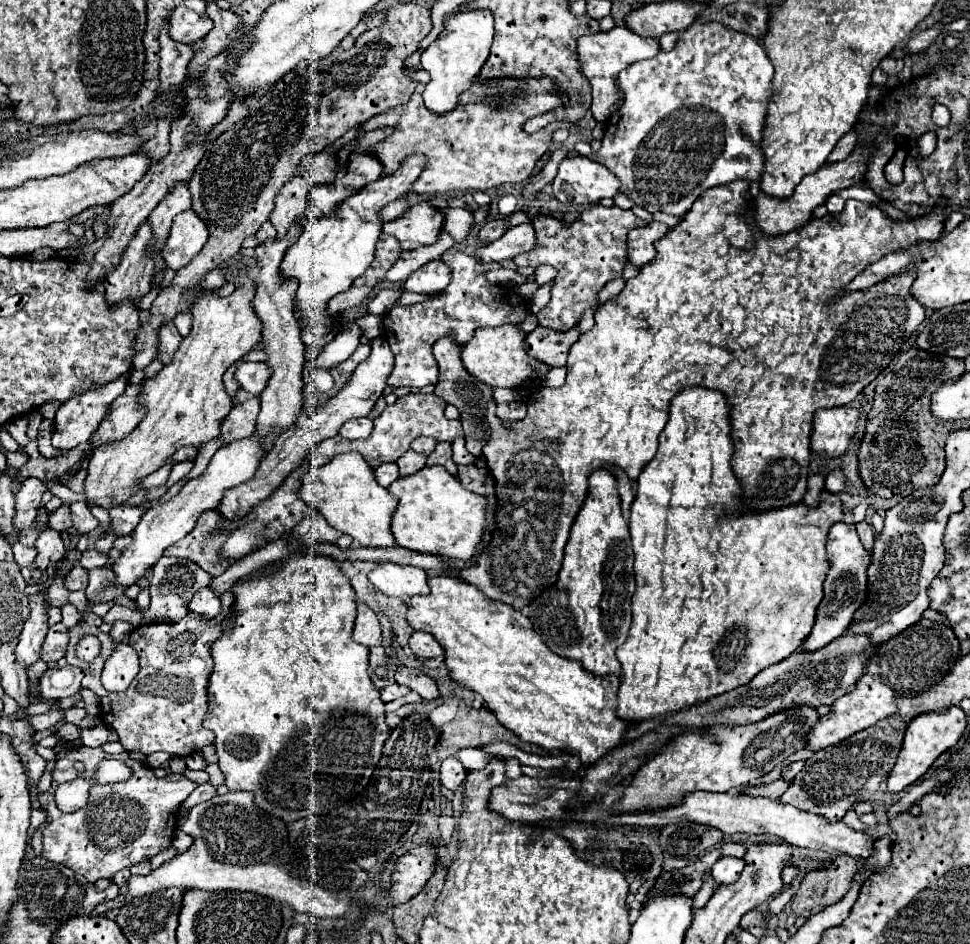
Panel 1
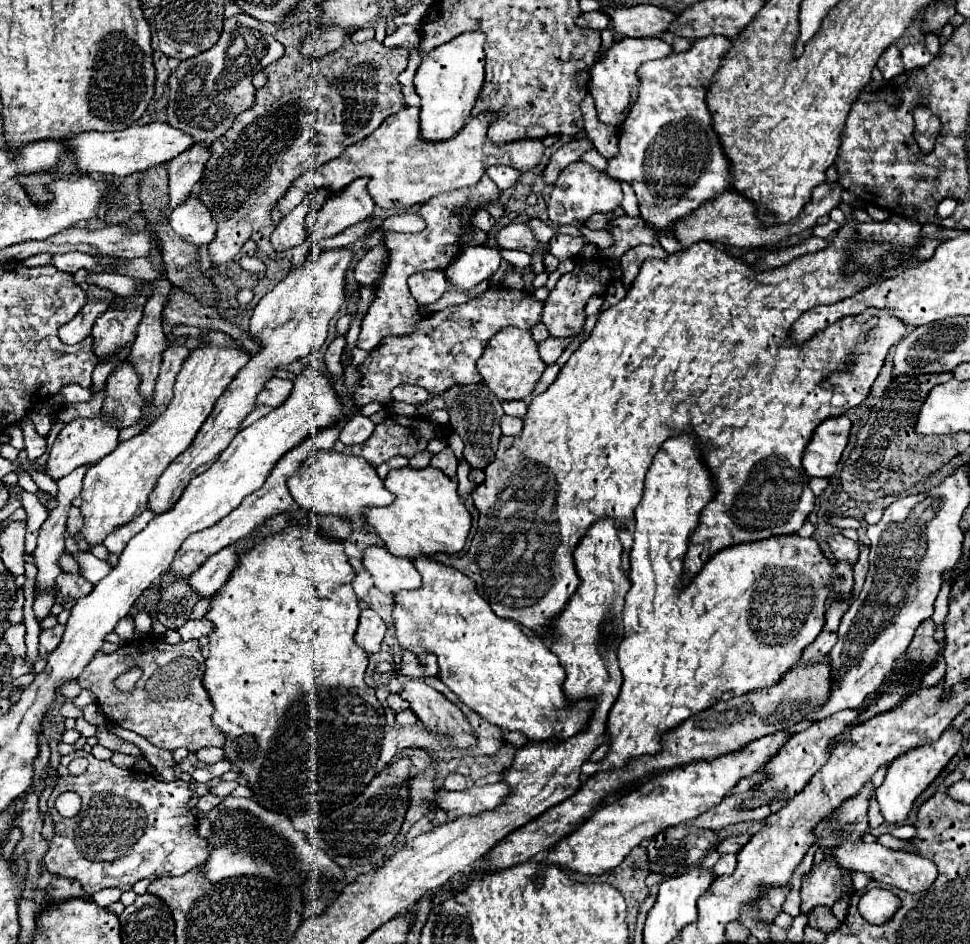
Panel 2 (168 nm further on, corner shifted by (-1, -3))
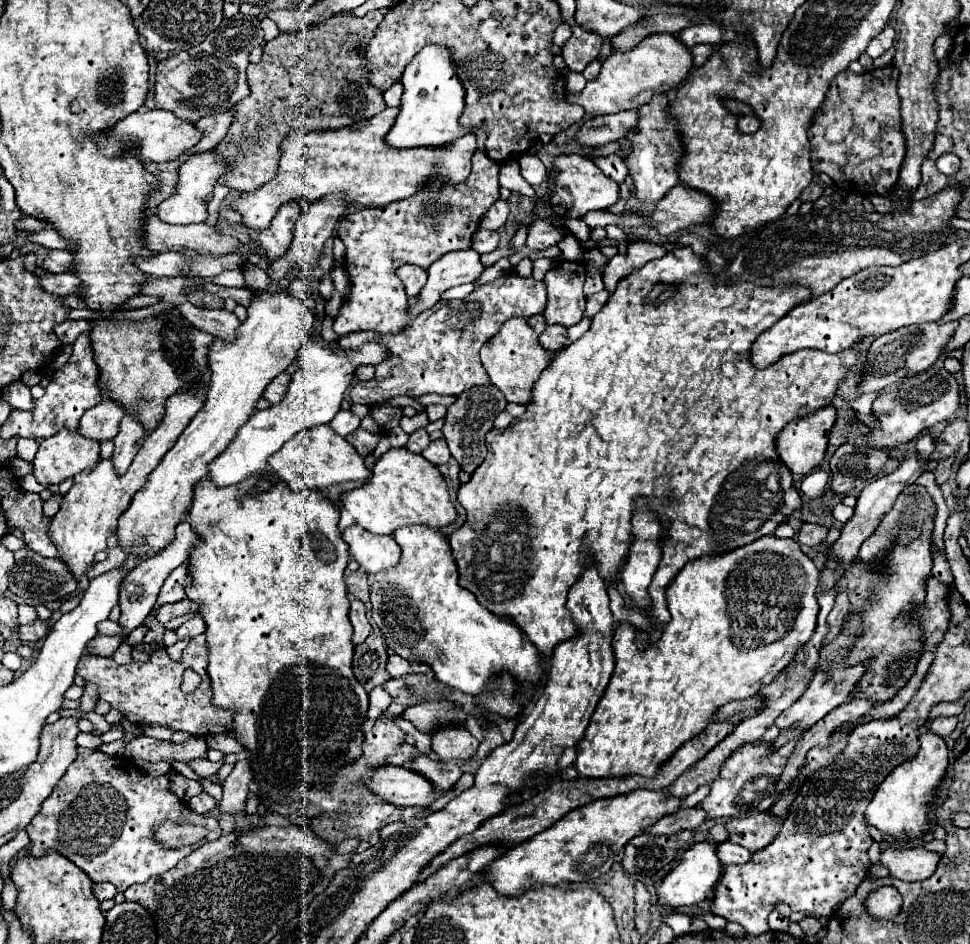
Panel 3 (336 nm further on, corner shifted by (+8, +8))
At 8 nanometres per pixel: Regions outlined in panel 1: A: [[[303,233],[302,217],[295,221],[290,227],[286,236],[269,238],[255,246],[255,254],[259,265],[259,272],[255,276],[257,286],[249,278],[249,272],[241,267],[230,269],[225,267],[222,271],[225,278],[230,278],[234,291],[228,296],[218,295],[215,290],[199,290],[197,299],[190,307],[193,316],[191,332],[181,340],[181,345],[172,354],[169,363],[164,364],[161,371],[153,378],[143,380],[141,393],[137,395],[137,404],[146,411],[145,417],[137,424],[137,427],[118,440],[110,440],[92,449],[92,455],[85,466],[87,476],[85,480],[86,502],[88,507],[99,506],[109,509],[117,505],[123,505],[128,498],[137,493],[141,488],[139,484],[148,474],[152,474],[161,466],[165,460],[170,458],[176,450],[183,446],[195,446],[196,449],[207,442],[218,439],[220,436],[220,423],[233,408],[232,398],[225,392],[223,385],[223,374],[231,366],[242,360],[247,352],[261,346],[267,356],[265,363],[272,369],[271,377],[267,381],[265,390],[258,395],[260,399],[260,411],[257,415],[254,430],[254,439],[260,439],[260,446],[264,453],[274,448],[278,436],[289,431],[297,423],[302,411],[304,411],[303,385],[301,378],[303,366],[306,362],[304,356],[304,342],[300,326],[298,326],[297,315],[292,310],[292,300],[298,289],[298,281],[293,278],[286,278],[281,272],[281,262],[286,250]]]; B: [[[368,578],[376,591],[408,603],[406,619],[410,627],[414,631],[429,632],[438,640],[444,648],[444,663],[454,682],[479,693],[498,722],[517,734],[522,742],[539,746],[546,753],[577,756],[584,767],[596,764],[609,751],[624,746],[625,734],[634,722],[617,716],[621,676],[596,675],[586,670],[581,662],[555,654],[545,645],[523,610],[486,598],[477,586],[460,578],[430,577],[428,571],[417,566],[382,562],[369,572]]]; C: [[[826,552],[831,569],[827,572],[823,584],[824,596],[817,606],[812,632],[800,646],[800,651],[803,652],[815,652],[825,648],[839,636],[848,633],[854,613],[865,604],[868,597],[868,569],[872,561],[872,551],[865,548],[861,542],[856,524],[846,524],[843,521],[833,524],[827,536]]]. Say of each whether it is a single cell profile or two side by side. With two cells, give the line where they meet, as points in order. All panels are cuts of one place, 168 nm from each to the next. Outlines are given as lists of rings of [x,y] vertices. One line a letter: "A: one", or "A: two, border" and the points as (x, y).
A: two, border (256, 288), (251, 305), (261, 325), (260, 345)
B: two, border (429, 576), (427, 578), (429, 590), (424, 595), (414, 595), (407, 602)
C: one

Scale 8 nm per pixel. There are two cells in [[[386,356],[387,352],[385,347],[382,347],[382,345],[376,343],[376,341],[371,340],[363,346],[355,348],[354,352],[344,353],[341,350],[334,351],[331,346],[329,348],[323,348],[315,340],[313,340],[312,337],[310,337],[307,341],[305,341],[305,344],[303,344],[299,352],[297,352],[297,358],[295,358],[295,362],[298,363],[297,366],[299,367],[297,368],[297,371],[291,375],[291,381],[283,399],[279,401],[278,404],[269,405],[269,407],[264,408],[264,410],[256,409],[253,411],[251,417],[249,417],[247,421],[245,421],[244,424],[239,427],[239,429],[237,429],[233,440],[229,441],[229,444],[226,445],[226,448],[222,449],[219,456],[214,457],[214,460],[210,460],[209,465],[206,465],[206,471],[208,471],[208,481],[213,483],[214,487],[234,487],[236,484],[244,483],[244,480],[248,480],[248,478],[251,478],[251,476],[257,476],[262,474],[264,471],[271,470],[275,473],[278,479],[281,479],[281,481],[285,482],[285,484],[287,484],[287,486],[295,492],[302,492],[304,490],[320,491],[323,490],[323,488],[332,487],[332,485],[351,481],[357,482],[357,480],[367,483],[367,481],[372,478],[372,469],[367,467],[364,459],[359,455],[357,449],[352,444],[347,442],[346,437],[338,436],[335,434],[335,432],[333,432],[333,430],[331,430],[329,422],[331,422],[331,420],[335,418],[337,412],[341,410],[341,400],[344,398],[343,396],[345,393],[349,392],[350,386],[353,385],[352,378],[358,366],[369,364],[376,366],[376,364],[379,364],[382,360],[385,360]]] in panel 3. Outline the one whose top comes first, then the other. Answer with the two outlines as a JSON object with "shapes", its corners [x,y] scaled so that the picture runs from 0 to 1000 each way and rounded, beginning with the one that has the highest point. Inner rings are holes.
{"shapes":[[[[320,357],[306,373],[304,383],[307,385],[306,393],[300,397],[297,413],[287,428],[277,429],[272,434],[262,434],[259,442],[244,454],[240,466],[236,467],[233,475],[229,476],[226,483],[215,488],[212,493],[213,507],[221,516],[241,516],[252,512],[259,504],[265,504],[276,499],[277,483],[287,479],[294,468],[304,460],[316,453],[326,453],[345,443],[352,434],[352,424],[363,409],[363,400],[370,387],[388,388],[397,381],[399,373],[388,361],[380,361],[365,373],[355,374],[331,368]]],[[[335,449],[304,460],[287,479],[277,483],[276,495],[304,521],[330,520],[342,514],[368,508],[378,512],[384,506],[384,497],[378,495],[368,476],[358,468],[357,463],[348,462]]]]}

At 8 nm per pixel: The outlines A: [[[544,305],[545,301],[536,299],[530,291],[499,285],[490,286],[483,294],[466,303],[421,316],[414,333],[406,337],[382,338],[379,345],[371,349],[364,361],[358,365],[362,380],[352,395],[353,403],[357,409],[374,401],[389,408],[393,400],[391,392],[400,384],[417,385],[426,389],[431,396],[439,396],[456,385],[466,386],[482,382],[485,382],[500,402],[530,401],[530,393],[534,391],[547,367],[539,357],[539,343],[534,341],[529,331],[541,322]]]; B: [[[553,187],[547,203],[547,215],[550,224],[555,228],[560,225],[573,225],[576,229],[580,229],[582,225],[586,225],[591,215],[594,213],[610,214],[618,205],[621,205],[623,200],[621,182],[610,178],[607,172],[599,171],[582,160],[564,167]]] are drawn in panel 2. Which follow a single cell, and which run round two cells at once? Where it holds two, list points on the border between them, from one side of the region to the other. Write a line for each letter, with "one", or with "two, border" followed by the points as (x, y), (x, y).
A: two, border (528, 330), (514, 326), (505, 326), (487, 343), (476, 362), (476, 370), (483, 381)
B: one

